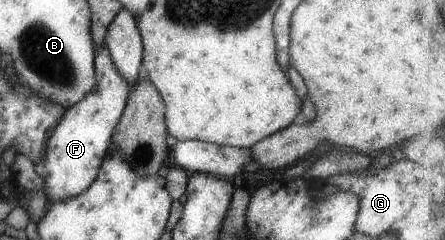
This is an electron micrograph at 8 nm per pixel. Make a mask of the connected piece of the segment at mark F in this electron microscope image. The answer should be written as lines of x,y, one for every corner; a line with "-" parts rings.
103,44
94,59
94,88
78,104
69,107
63,119
59,119
48,139
48,152
34,166
36,174
43,180
49,205
74,198
95,182
99,168
108,156
111,138
122,118
130,90
129,84
113,67

